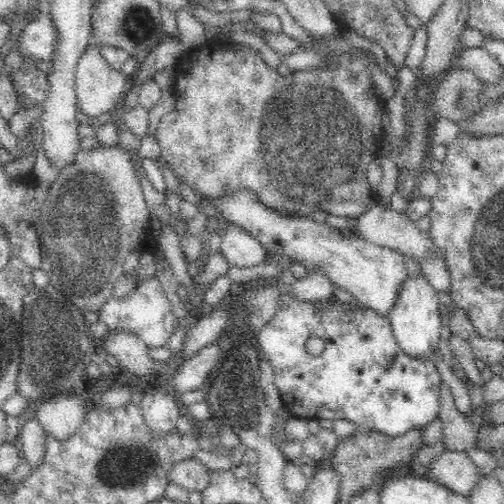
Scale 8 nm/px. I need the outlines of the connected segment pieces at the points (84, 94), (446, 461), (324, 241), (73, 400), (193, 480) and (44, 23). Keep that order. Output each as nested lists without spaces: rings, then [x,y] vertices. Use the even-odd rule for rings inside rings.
[[[87,47],[78,62],[74,76],[74,88],[76,89],[76,99],[82,113],[90,118],[98,118],[114,108],[121,108],[124,95],[128,92],[130,80],[126,80],[121,70],[111,68],[106,60],[103,60],[99,47]]]
[[[445,451],[432,462],[422,478],[437,483],[452,492],[468,496],[470,491],[476,488],[478,480],[484,475],[476,471],[474,461],[468,458],[466,451]]]
[[[248,189],[224,193],[215,200],[215,209],[230,225],[243,228],[268,252],[275,252],[285,260],[304,264],[308,269],[321,268],[338,288],[344,288],[362,304],[376,313],[387,315],[393,309],[406,271],[406,257],[398,252],[373,242],[365,241],[344,230],[315,222],[310,217],[286,217],[259,202]]]
[[[72,391],[68,392],[68,395],[59,395],[42,402],[35,416],[45,435],[58,441],[73,438],[92,407],[88,394],[78,396]]]
[[[186,459],[172,466],[172,470],[168,474],[169,482],[188,492],[198,491],[201,493],[210,482],[210,470],[194,459]]]
[[[46,10],[37,12],[35,19],[30,21],[20,33],[20,50],[24,50],[29,57],[54,62],[56,58],[56,33],[50,15]]]

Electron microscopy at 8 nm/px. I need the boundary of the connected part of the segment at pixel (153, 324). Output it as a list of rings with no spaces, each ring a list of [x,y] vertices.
[[[156,276],[115,290],[98,312],[99,320],[107,326],[106,335],[114,331],[132,331],[148,348],[166,347],[169,338],[175,332],[175,317],[166,292]]]

